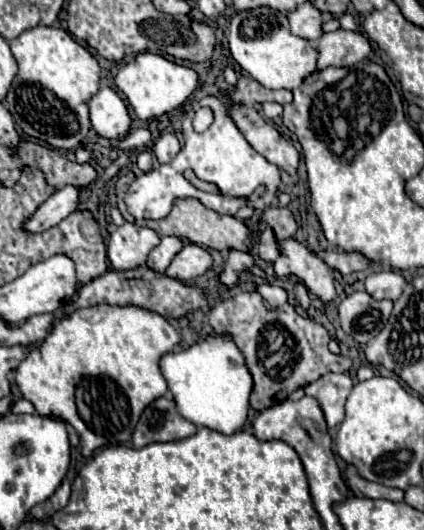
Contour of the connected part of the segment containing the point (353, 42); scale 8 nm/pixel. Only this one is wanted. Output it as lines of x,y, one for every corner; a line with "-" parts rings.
336,29
324,33
318,41
318,69
326,67
350,67
370,55
370,41
358,31

